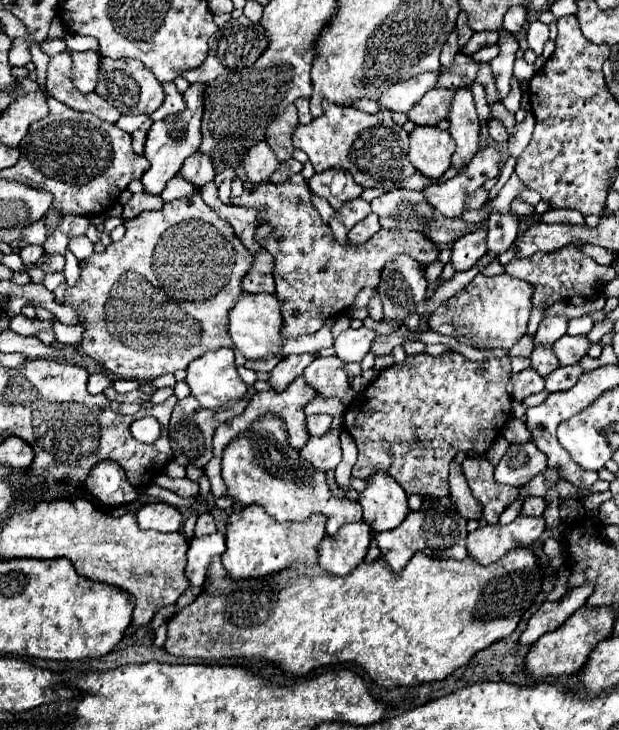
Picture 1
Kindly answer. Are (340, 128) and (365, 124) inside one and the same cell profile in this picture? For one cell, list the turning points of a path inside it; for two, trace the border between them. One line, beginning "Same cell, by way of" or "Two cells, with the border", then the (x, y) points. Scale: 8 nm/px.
Same cell, by way of (353, 128)

